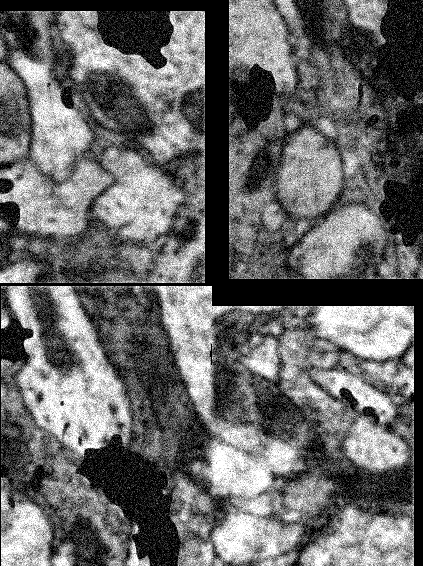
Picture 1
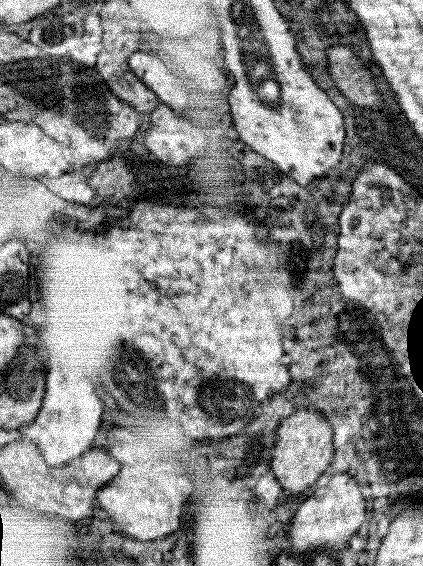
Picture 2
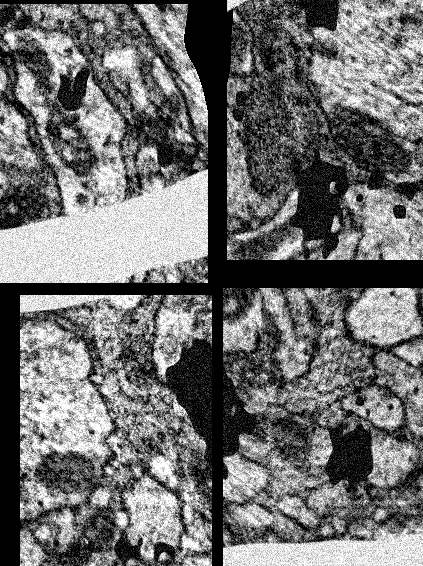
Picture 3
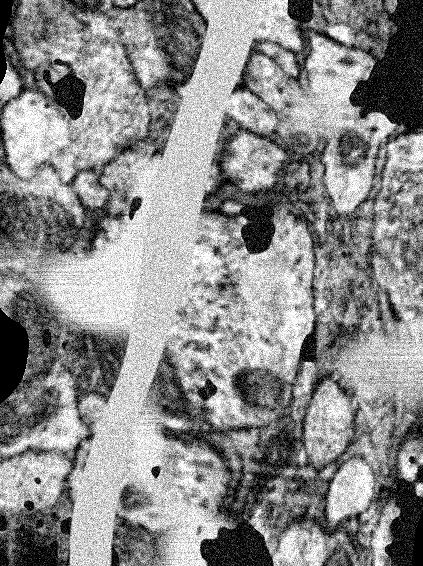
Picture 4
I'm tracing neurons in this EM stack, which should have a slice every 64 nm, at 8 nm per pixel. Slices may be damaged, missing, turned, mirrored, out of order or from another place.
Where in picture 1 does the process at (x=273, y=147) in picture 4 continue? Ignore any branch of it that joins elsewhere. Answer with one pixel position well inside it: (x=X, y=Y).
(x=368, y=445)

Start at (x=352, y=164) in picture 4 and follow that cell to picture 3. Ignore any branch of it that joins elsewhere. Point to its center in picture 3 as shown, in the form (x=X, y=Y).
(x=52, y=78)

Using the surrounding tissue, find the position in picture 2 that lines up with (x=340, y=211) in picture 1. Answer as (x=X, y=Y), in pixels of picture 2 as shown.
(x=327, y=489)

